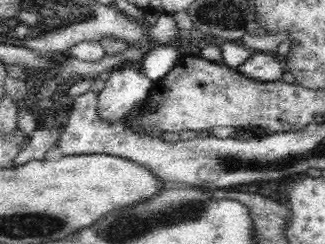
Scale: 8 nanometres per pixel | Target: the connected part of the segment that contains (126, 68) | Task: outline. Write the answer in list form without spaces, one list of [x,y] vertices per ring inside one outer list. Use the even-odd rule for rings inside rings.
[[[124,62],[112,70],[112,75],[106,80],[105,86],[98,94],[97,114],[106,122],[119,122],[139,102],[146,100],[151,90],[151,79],[139,72],[141,63]]]

